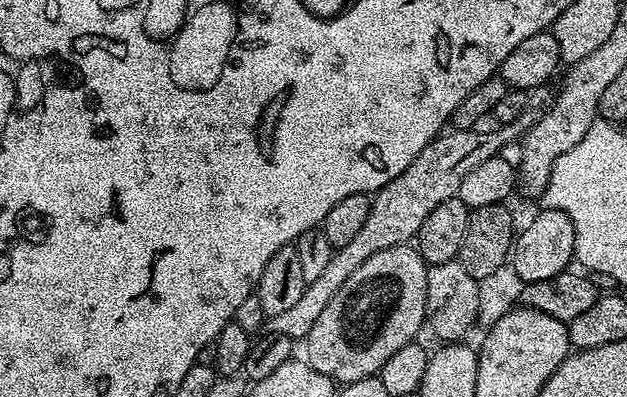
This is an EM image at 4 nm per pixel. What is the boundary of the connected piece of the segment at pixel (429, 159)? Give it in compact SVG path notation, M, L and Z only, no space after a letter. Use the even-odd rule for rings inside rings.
M535 104L529 105L517 120L500 125L497 132L477 133L474 129L453 128L444 131L431 141L425 149L418 153L417 159L409 164L405 172L401 172L400 176L395 177L389 184L375 192L368 219L357 232L356 238L349 240L347 244L338 247L332 253L324 271L317 276L316 280L306 283L306 288L297 304L284 311L283 314L266 319L266 331L270 334L289 336L292 340L306 338L321 311L329 304L329 300L367 258L383 249L410 243L418 235L426 216L429 216L429 213L445 200L458 195L461 181L473 168L502 153L505 146L513 142L518 143L522 139L531 127L531 123L541 113L540 107L535 106Z

